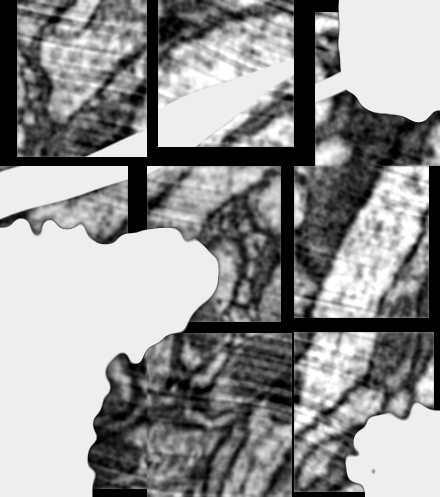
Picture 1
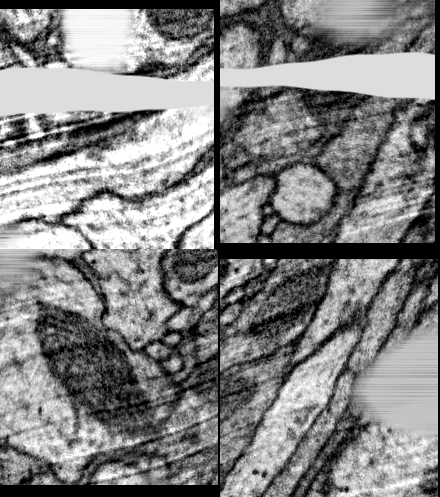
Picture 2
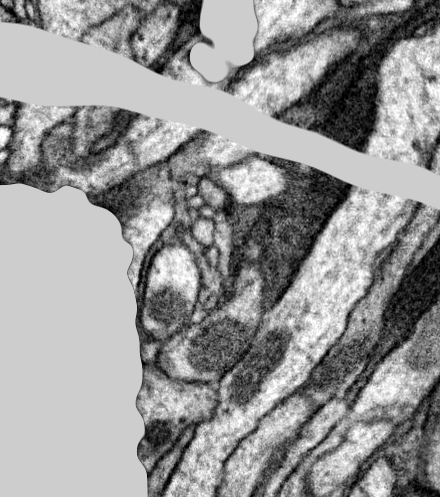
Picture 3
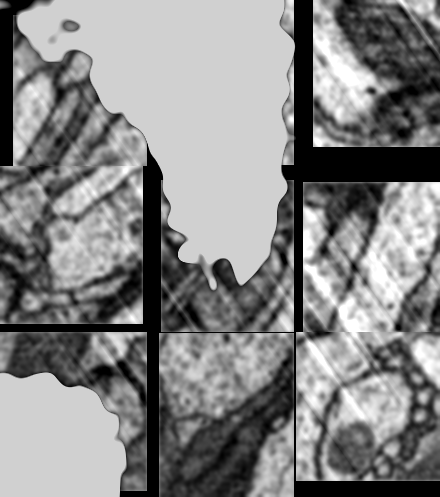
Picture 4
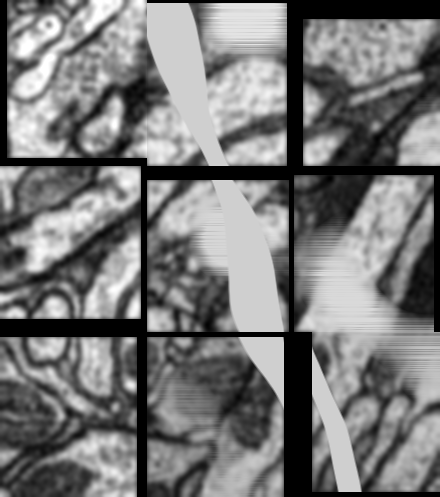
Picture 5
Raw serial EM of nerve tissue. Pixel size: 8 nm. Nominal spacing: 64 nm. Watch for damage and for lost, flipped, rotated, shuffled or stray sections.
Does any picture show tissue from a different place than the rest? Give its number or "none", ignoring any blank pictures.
none

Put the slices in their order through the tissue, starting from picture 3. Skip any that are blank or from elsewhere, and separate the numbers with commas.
3, 5, 1, 4, 2

